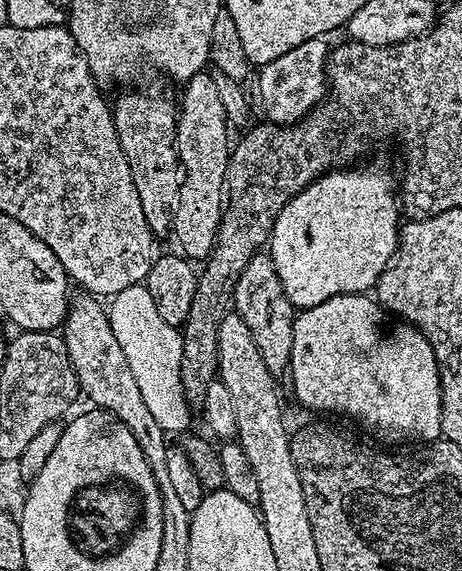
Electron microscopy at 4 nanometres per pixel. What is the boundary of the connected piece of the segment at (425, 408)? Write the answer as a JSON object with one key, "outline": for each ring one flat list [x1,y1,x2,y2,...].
{"outline":[[338,294,313,308,299,309,294,322,291,372,292,392,304,408,317,408,317,413,335,414,340,418,347,416,349,421,368,419,369,423,389,429,392,438,407,442,441,439,440,364,434,350,413,324,393,318,371,295]]}

